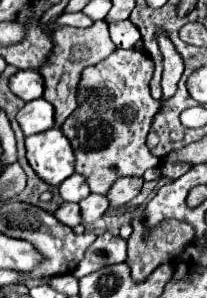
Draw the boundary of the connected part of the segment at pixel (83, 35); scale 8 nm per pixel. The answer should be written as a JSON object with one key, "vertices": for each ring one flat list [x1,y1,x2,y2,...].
{"vertices":[[101,20,97,21,97,26,92,26,88,30,72,28,72,26,60,26,58,30,52,32,52,52,48,56,48,64,40,66,40,74,44,80,44,98,54,106,54,126,60,128,64,120,74,112,76,108,76,86,80,80,80,72,84,66,98,64,100,60,108,58,114,50,114,42,110,40,107,24]]}

